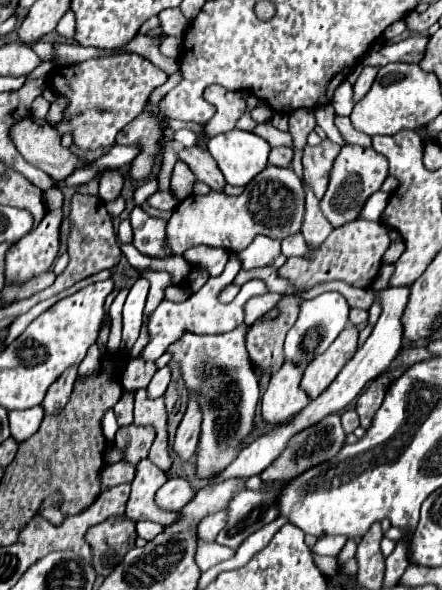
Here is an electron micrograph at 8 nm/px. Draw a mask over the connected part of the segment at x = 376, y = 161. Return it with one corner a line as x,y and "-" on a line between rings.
343,146
339,156
335,158
335,166
329,174
329,188
319,202
321,212
333,224
333,228
343,226
347,222
357,220
361,206
365,200
379,190
383,180
387,178
387,158
375,152
373,148
359,148
359,146

